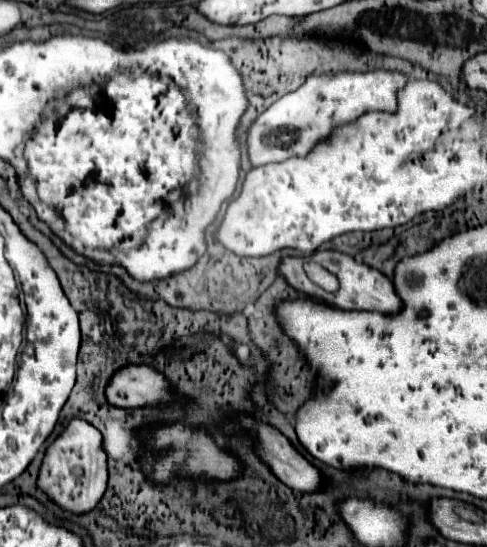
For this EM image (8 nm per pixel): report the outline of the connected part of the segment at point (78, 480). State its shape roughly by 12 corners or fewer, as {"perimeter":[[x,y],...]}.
{"perimeter":[[72,420],[48,446],[38,486],[90,512],[106,490],[102,434]]}

